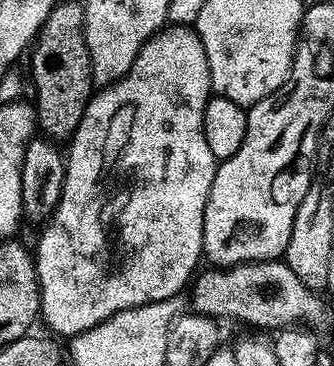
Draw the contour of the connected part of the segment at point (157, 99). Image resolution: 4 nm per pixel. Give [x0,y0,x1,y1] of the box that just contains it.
[36,26,216,338]

